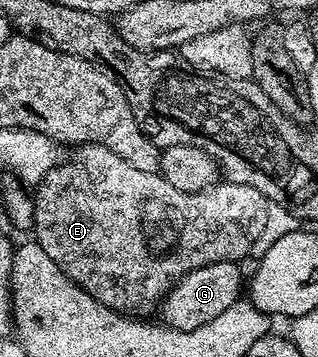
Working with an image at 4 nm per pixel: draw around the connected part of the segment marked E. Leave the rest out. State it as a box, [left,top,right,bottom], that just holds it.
[31,144,270,314]

